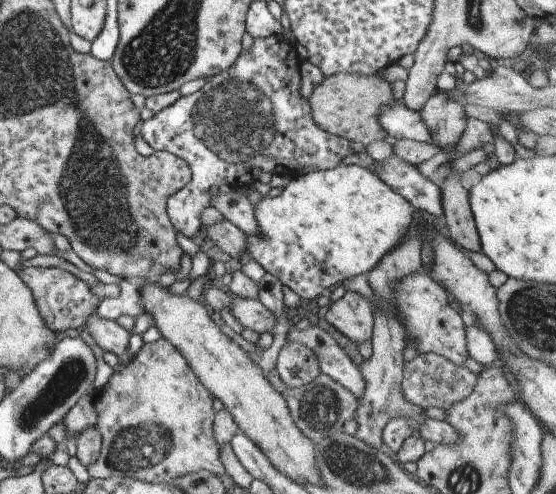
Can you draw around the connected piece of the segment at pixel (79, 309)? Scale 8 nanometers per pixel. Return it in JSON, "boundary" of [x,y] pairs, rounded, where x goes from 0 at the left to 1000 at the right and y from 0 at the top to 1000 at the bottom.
{"boundary":[[[106,540],[38,543],[31,557],[54,585],[74,646],[79,646],[81,658],[99,674],[110,670],[129,676],[138,662],[149,662],[155,646],[171,634],[183,609],[167,597],[153,571]]]}

